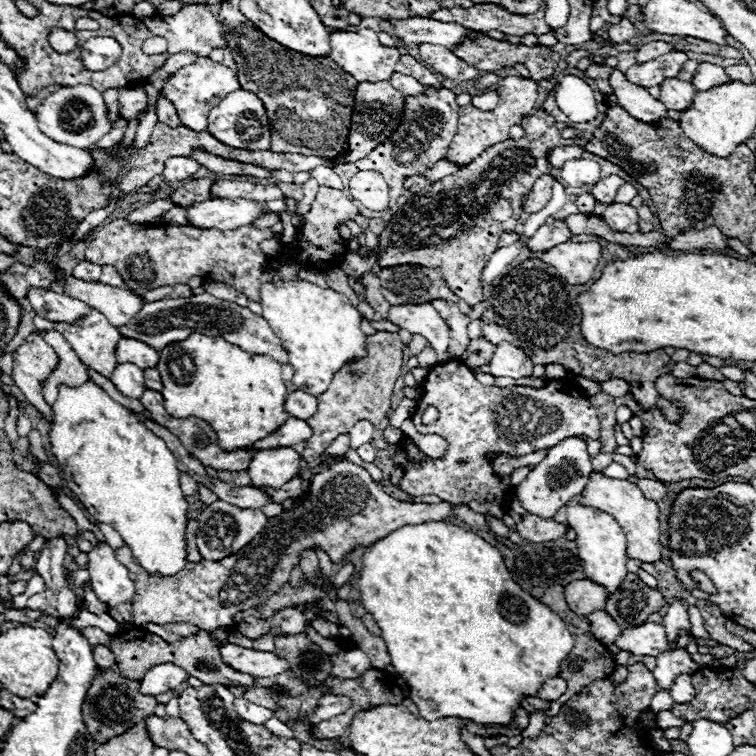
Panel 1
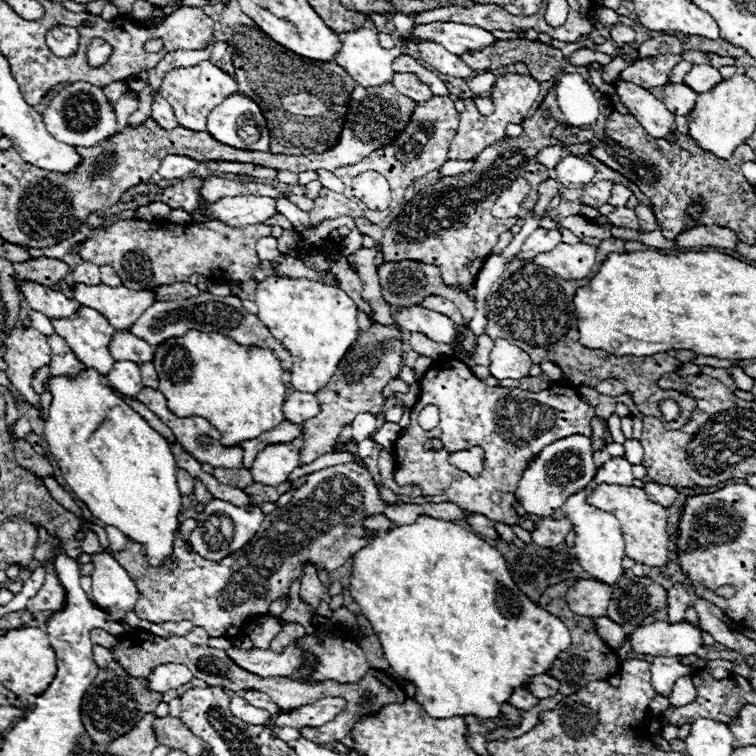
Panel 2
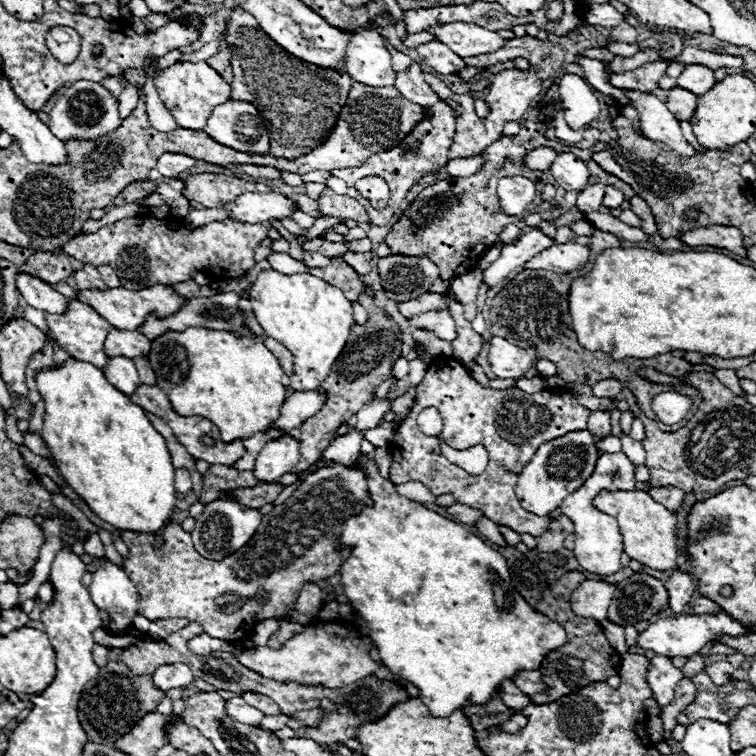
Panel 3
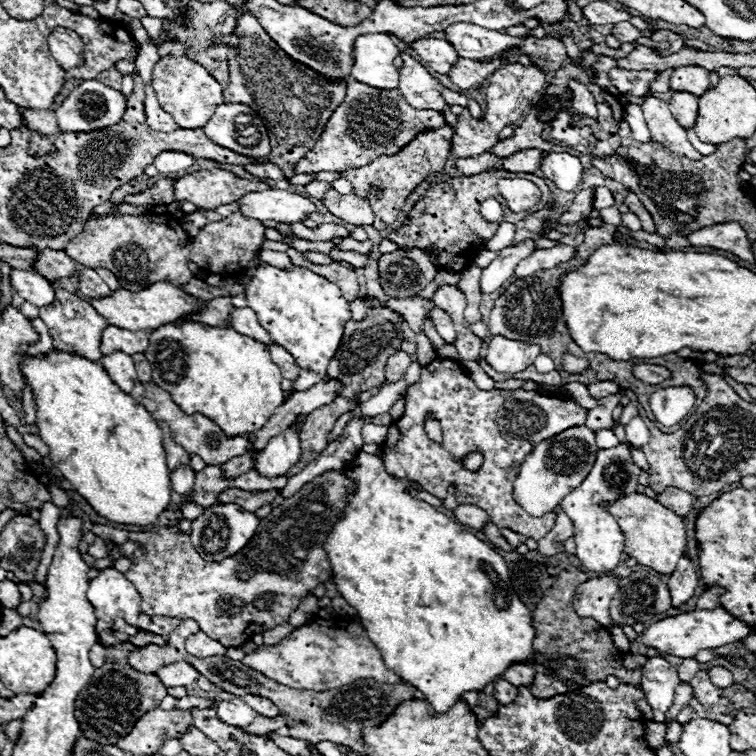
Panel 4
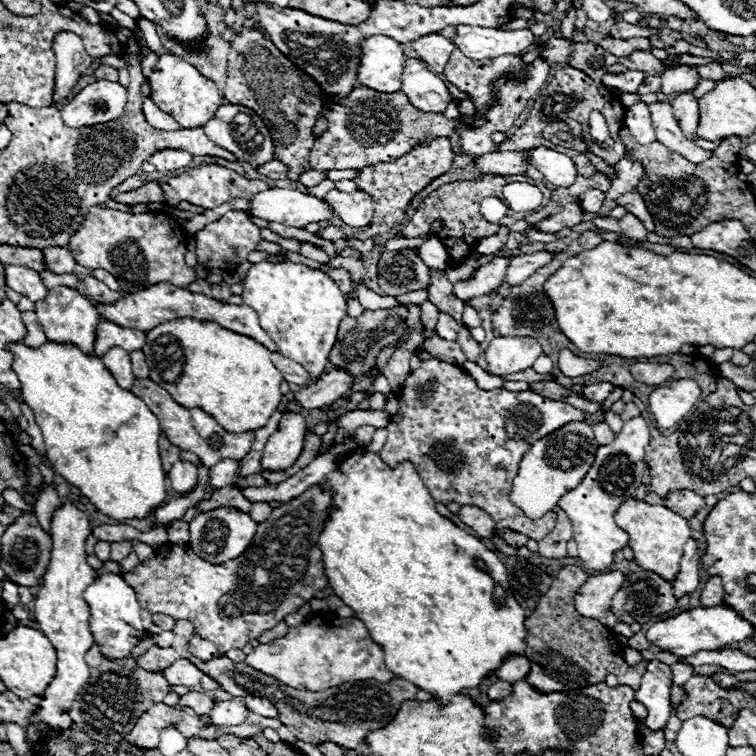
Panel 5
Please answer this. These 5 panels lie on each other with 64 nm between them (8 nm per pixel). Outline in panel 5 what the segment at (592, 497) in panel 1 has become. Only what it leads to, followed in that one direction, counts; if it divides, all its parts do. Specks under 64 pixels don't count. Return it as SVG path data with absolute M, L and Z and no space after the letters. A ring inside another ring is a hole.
M628 500L618 508L616 524L628 532L628 536L630 536L628 546L632 548L634 560L638 566L664 576L664 580L670 580L670 582L676 580L676 576L680 572L684 544L692 534L686 518L682 518L680 514L676 514L670 508L660 506L660 504Z

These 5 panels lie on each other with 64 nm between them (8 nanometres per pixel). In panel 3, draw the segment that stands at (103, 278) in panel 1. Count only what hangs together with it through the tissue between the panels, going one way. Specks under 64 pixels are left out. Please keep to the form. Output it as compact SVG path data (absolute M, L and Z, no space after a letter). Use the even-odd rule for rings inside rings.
M100 266L98 272L100 272L100 276L102 276L102 280L104 280L104 284L106 284L108 288L118 288L118 286L120 286L120 280L118 280L116 272L114 272L110 266Z

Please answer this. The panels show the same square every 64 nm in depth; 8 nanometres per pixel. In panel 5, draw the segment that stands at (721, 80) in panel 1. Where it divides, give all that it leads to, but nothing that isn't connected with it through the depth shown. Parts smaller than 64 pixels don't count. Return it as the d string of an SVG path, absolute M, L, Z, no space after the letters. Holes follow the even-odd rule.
M680 66L670 68L662 74L662 94L680 94L680 92L692 92L698 86L698 70Z

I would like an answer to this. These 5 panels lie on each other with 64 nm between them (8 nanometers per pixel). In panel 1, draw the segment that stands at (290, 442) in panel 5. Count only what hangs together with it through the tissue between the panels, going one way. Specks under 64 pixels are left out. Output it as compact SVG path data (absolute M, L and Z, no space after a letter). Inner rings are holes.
M292 446L260 450L248 466L250 480L256 488L280 488L300 472L300 454Z

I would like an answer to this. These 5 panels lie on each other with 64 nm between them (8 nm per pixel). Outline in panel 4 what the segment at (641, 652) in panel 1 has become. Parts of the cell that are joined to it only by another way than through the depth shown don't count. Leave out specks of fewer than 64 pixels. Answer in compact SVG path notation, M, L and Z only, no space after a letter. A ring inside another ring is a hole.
M718 606L712 610L692 610L692 612L668 616L660 622L654 622L648 630L644 630L642 642L650 648L656 648L662 654L672 654L678 658L692 658L698 650L712 650L724 644L740 642L742 638L750 634L752 634L752 628L748 624L744 624L742 620L732 616L728 610Z

